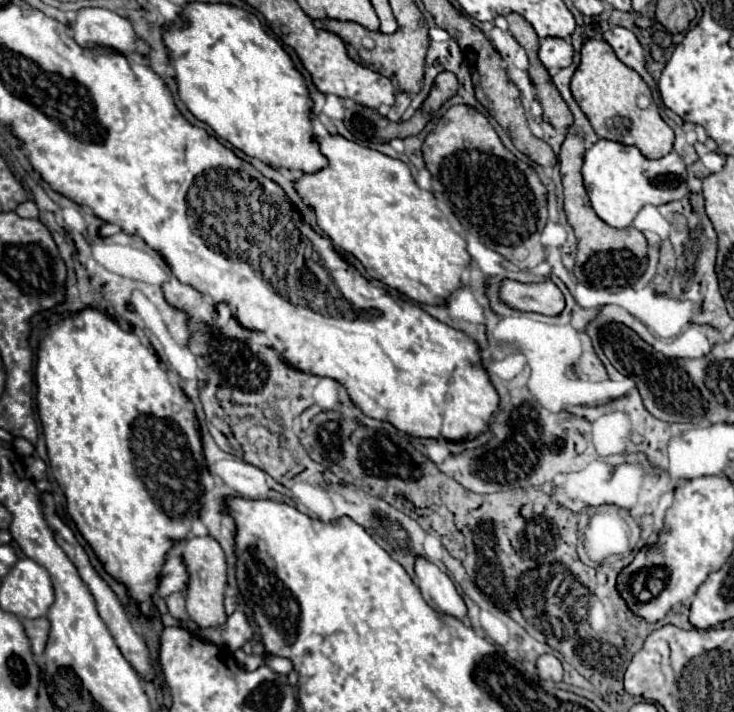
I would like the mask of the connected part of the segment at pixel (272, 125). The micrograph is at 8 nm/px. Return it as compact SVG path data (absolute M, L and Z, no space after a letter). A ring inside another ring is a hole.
M187 2L179 18L163 28L163 42L169 50L169 62L175 68L175 82L179 98L189 112L209 124L215 134L247 156L259 158L267 164L317 172L327 166L325 156L313 142L313 130L309 120L309 92L303 76L295 68L289 54L279 46L265 30L259 18L245 8L233 4L209 4L209 2Z

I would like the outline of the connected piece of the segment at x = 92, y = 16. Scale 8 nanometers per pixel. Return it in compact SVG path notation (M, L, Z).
M81 8L71 22L73 38L79 46L113 48L119 54L147 54L149 46L139 40L129 20L105 8Z

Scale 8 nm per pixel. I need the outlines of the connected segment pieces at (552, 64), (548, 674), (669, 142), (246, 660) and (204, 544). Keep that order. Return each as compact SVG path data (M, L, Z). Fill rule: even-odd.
M545 38L539 48L541 64L549 68L567 68L573 62L573 48L561 38Z
M553 654L539 656L537 658L537 670L539 670L539 678L543 678L543 680L561 682L561 678L563 678L563 666L561 666L559 658L555 658Z
M587 40L583 44L581 62L571 78L571 94L599 138L637 146L645 158L653 160L671 152L675 134L659 116L647 84L615 56L605 40Z
M237 650L235 652L235 660L245 670L257 670L263 664L263 656L255 656L255 654L247 656L247 654L243 654L243 650Z
M189 536L185 542L185 548L181 552L181 558L185 562L187 574L189 574L189 584L185 588L185 608L191 620L195 620L201 628L207 626L219 626L227 620L225 610L223 610L223 592L227 586L227 564L225 564L225 554L217 540L211 536Z

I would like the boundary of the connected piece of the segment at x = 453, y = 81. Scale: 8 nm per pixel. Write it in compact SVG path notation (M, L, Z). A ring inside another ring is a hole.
M441 72L431 88L431 94L423 102L425 112L435 112L439 110L453 94L457 92L457 78L453 72Z

